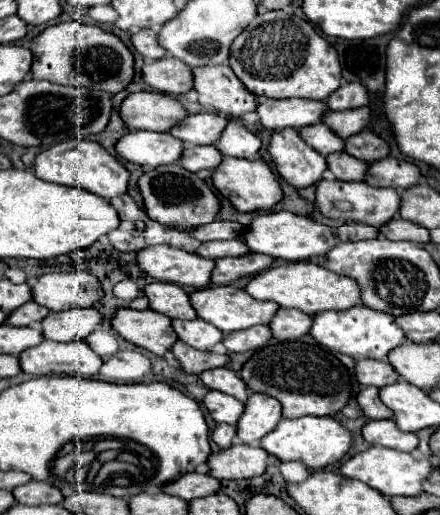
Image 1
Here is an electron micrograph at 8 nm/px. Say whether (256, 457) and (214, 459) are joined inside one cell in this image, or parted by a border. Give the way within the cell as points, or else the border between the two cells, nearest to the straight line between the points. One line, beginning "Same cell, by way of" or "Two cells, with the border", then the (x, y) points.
Same cell, by way of (239, 449)

